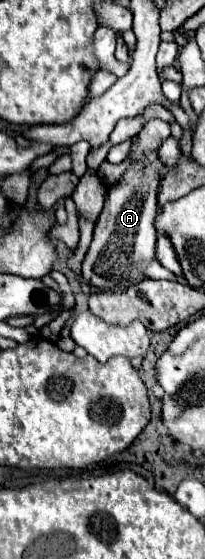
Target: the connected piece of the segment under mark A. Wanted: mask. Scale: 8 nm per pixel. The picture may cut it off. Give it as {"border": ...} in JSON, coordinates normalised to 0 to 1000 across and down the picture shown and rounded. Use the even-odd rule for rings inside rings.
{"border":[[[732,213],[693,224],[693,234],[644,249],[644,270],[624,281],[624,302],[576,320],[566,331],[527,338],[507,374],[459,410],[459,428],[400,467],[400,496],[488,517],[537,517],[615,506],[702,499],[702,488],[673,481],[683,463],[751,463],[761,410],[751,388],[771,381],[771,342],[780,342],[780,309],[800,292],[780,288],[780,259],[829,245],[829,220],[790,213]]]}

